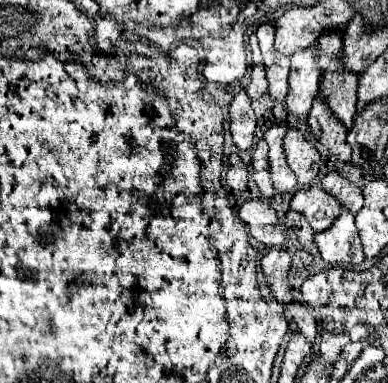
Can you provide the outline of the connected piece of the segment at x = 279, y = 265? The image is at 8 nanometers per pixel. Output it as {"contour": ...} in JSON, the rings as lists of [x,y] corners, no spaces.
{"contour":[[[270,248],[268,254],[262,258],[262,270],[268,278],[272,294],[278,300],[290,300],[290,290],[288,290],[290,264],[292,258],[284,248]]]}

